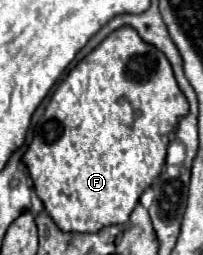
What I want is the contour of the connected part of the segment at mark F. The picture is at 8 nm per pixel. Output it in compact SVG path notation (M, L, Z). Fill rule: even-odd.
M120 27L116 29L114 33L110 33L90 55L86 55L68 75L66 79L58 85L58 89L54 91L46 111L44 111L44 123L40 127L40 131L34 135L32 143L28 145L24 157L22 157L22 163L26 165L30 177L32 177L32 183L34 183L34 191L36 195L42 199L44 203L44 209L46 213L52 217L52 221L58 225L60 231L72 231L72 233L96 233L100 231L102 227L108 227L108 225L118 225L118 223L126 223L132 209L136 207L140 195L144 193L146 187L152 185L152 181L160 175L162 167L164 167L164 159L166 159L166 149L168 149L168 143L170 143L170 133L174 133L174 127L178 123L178 117L186 115L186 97L184 93L180 91L176 79L174 79L174 73L172 73L172 67L166 59L164 53L160 53L158 49L154 49L152 45L144 43L140 39L140 35L132 29L132 27Z

